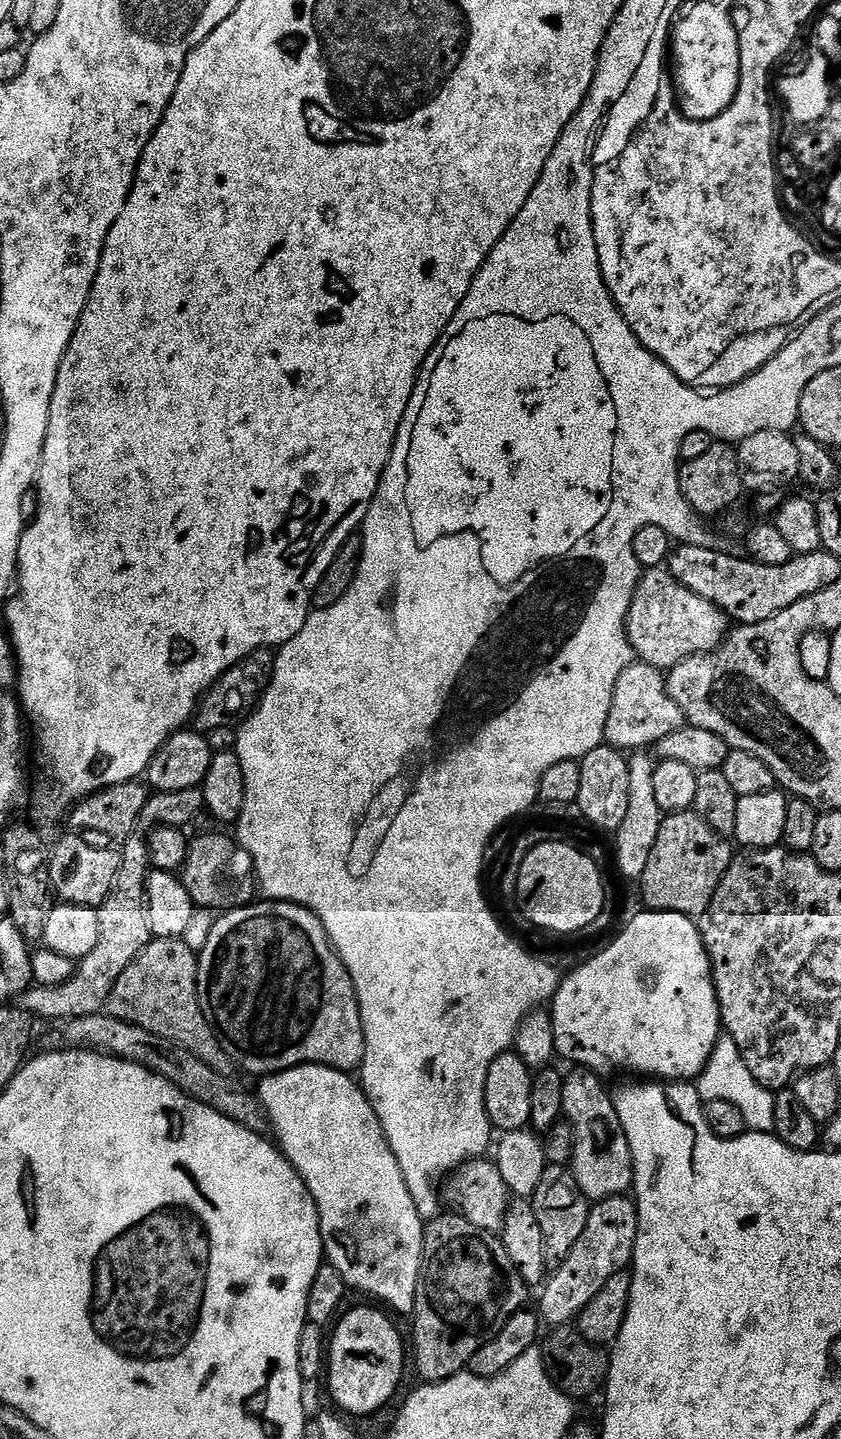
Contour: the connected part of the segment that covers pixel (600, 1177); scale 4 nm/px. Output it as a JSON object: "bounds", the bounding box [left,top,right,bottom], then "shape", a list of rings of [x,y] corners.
{"bounds":[562,1074,633,1202],"shape":[[[596,1074],[584,1075],[588,1076],[569,1075],[562,1090],[563,1115],[572,1125],[574,1133],[571,1179],[585,1200],[603,1202],[611,1196],[623,1196],[633,1187],[632,1148],[616,1113],[613,1097],[610,1092],[608,1096],[607,1090],[600,1085],[601,1077]]]}

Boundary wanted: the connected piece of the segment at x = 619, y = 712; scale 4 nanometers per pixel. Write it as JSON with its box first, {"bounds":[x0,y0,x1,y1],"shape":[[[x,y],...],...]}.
{"bounds":[604,662,686,754],"shape":[[[643,662],[635,663],[629,668],[627,665],[616,679],[614,698],[604,727],[605,741],[611,747],[628,754],[648,750],[644,748],[658,743],[659,740],[667,741],[686,724],[679,702],[668,693],[668,684],[664,681],[665,673]]]}

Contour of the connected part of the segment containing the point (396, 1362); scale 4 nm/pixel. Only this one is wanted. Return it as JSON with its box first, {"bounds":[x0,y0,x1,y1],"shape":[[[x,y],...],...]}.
{"bounds":[328,1308,405,1417],"shape":[[[352,1308],[349,1312],[347,1309],[335,1325],[332,1349],[328,1352],[328,1388],[337,1404],[333,1405],[345,1413],[353,1412],[348,1413],[353,1417],[368,1416],[386,1407],[404,1380],[405,1333],[403,1336],[396,1329],[387,1311],[376,1308]]]}

